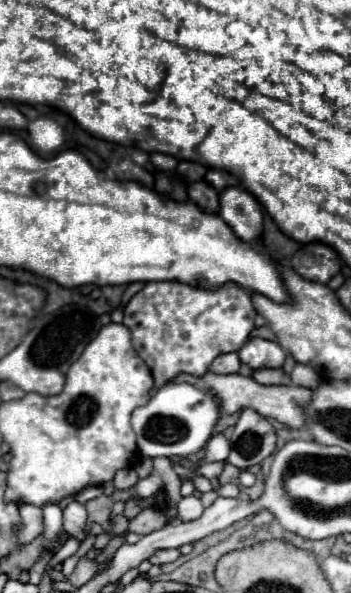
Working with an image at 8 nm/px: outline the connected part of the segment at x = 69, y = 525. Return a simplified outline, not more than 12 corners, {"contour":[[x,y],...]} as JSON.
{"contour":[[72,501],[64,509],[64,529],[86,539],[86,509]]}

